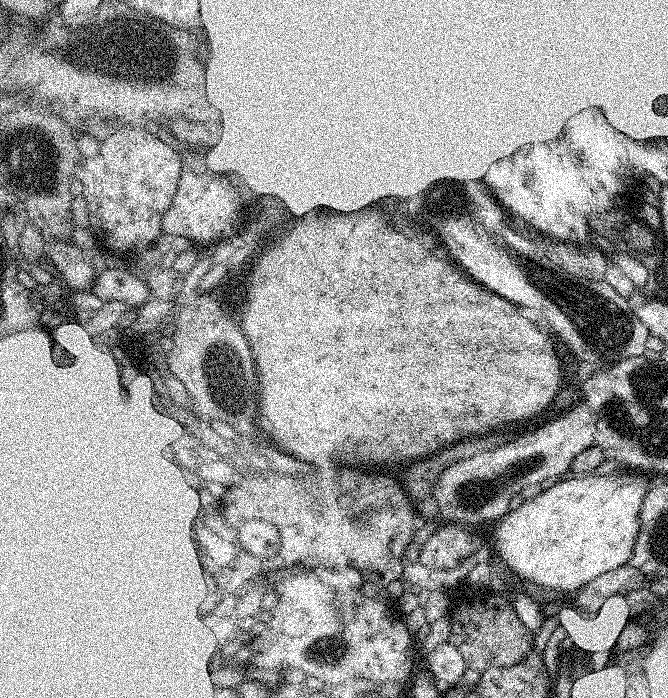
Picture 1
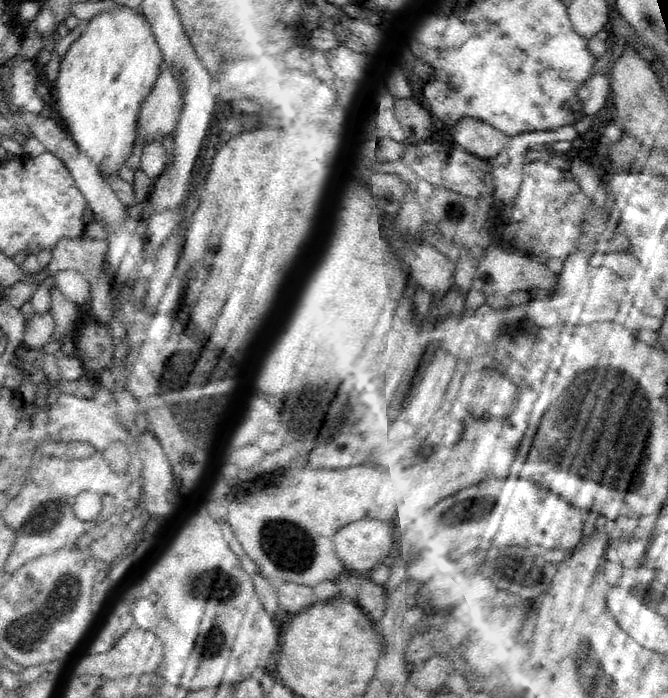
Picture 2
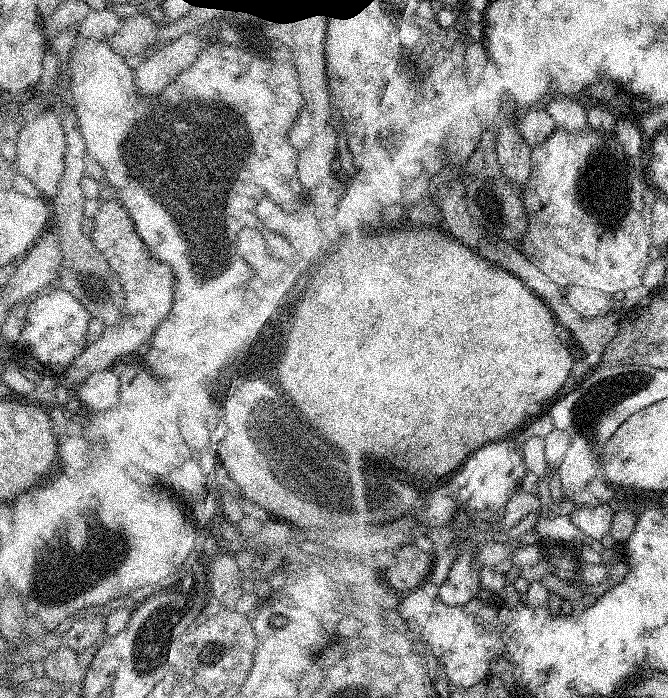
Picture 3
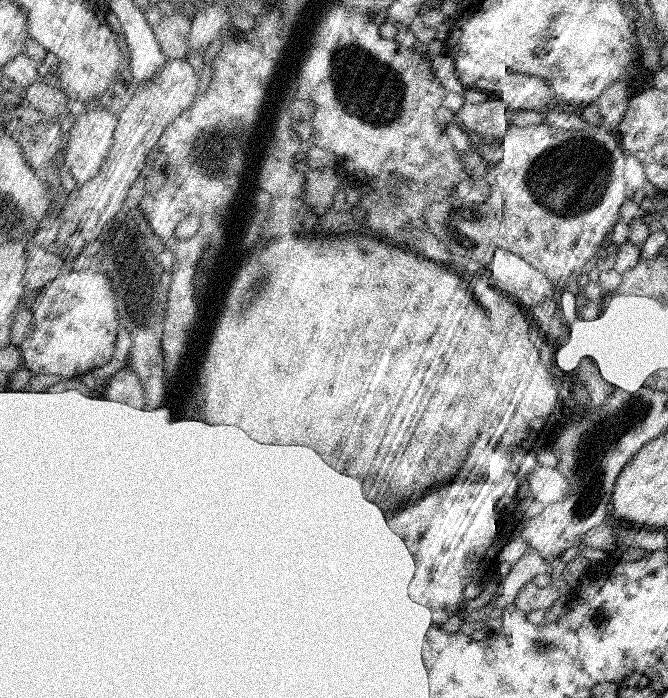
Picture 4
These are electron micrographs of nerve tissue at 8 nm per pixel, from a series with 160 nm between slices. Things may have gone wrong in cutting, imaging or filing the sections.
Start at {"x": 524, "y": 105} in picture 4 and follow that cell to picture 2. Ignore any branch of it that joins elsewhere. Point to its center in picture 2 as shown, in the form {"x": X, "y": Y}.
{"x": 481, "y": 139}

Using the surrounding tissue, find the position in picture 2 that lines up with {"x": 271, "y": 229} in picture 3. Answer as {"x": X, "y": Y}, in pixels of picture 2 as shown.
{"x": 499, "y": 388}

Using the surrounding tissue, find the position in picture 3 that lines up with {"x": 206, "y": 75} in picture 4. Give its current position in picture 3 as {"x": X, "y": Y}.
{"x": 163, "y": 78}

